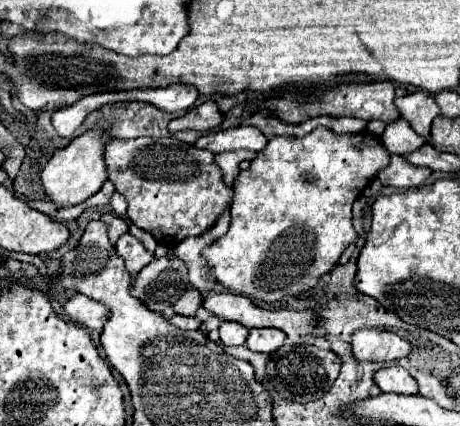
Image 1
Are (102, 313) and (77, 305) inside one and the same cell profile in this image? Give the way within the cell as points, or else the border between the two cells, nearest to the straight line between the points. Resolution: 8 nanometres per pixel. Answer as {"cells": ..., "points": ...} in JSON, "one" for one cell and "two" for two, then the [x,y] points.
{"cells":"one","points":[[90,307]]}

